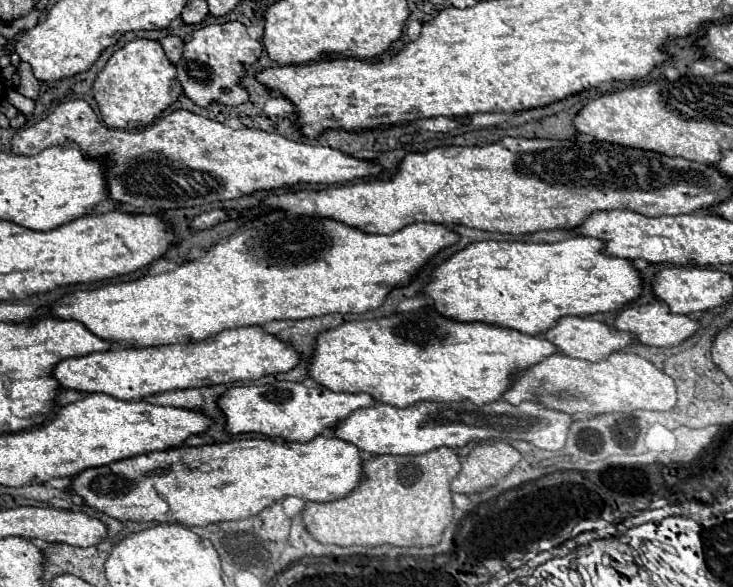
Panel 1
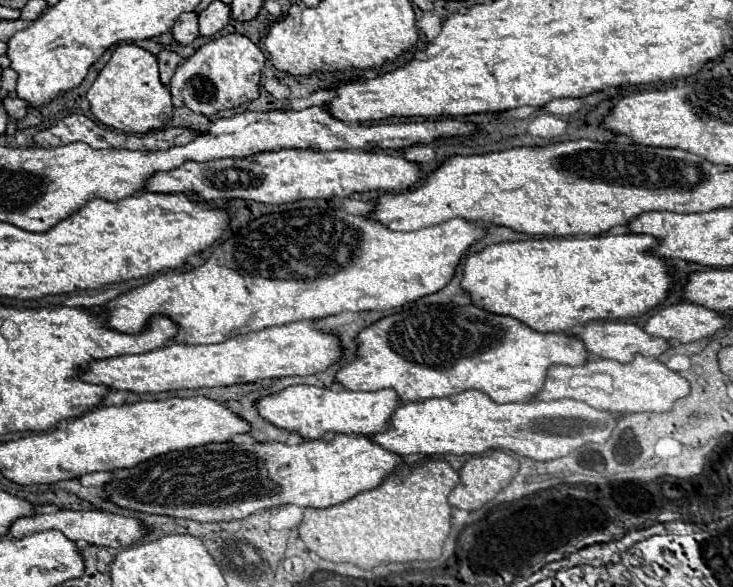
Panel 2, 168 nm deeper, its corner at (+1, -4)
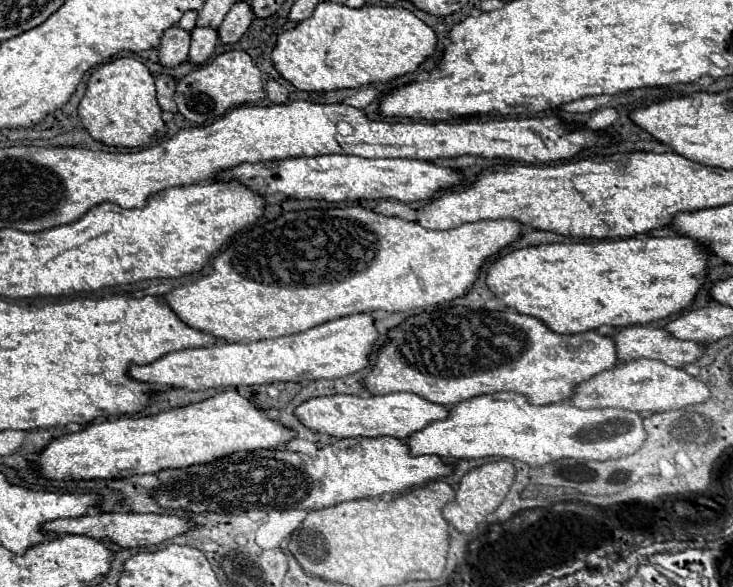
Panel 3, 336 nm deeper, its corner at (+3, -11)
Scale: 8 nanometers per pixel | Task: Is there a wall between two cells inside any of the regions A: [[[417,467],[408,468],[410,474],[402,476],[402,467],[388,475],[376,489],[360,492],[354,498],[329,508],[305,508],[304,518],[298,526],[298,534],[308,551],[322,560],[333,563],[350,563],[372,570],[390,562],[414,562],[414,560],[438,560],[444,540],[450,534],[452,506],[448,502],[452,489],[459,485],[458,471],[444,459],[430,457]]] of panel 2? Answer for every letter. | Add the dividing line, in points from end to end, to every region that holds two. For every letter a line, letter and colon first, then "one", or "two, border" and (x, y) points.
A: one

